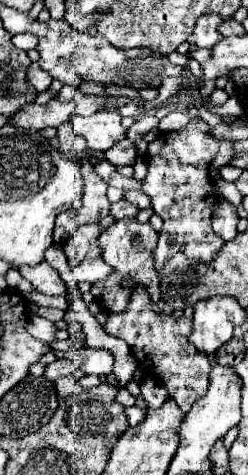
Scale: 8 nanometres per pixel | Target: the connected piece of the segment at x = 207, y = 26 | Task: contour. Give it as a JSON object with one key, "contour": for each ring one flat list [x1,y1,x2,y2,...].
{"contour":[[199,16,195,24,195,32,187,38,187,42,197,48,213,48,223,38,219,36,219,30,217,30,219,24,221,20,217,16]]}

